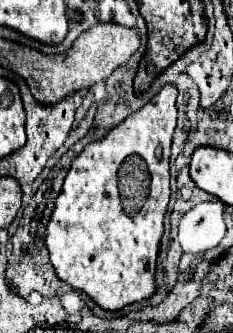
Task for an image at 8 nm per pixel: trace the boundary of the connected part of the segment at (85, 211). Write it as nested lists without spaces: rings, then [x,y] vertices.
[[[165,84],[153,100],[115,126],[103,140],[91,142],[83,154],[73,160],[63,182],[63,192],[59,194],[47,224],[47,248],[57,276],[71,288],[83,290],[103,310],[117,312],[123,306],[147,300],[157,292],[155,262],[169,204],[169,156],[177,124],[175,98],[175,86]]]

